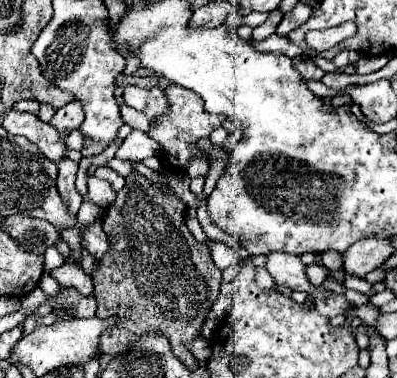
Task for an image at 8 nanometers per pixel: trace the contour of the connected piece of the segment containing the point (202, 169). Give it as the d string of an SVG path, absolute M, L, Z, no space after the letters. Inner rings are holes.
M194 159L186 171L192 179L194 177L206 177L208 175L208 163L204 159Z

